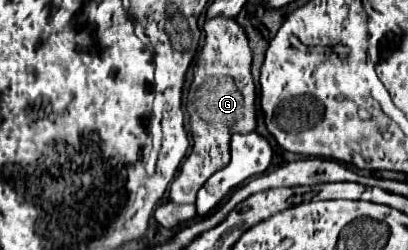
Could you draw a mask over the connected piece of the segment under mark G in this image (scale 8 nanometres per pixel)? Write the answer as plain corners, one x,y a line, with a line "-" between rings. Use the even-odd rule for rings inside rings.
213,18
207,20
205,26
205,44
197,56
197,64
193,68
193,82
187,94
187,112
189,112
189,130
193,138
191,154
185,158
179,176
171,182
171,200
177,204
193,204
197,190
205,184
205,180
223,168
229,162
229,140
233,130
255,130
255,86
251,78
251,48
243,28
233,18

